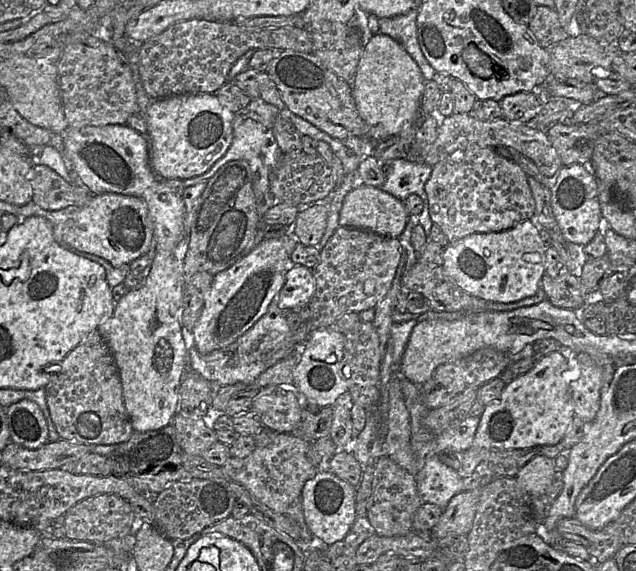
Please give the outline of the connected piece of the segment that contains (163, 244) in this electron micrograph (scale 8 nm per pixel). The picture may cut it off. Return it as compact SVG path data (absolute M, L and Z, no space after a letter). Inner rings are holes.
M127 124L83 126L67 128L62 133L65 152L83 185L93 194L117 193L142 198L148 208L153 230L153 261L144 286L129 290L115 304L114 311L101 322L97 330L109 347L119 370L123 401L133 430L146 432L170 425L178 413L179 389L187 372L187 349L179 321L182 302L183 265L174 256L174 250L184 238L185 205L182 196L172 193L159 180L150 166L150 145L146 137Z

